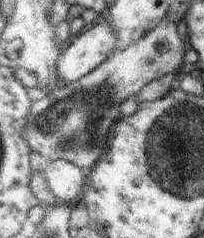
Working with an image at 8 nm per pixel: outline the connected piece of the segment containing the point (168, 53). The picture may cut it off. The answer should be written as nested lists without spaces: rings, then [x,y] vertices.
[[[165,17],[159,27],[139,43],[119,47],[97,71],[91,73],[91,77],[73,84],[62,82],[60,87],[33,105],[26,129],[32,151],[40,153],[45,163],[69,160],[91,172],[110,146],[113,125],[124,116],[121,112],[123,103],[155,79],[175,71],[181,65],[183,47],[175,24]]]

